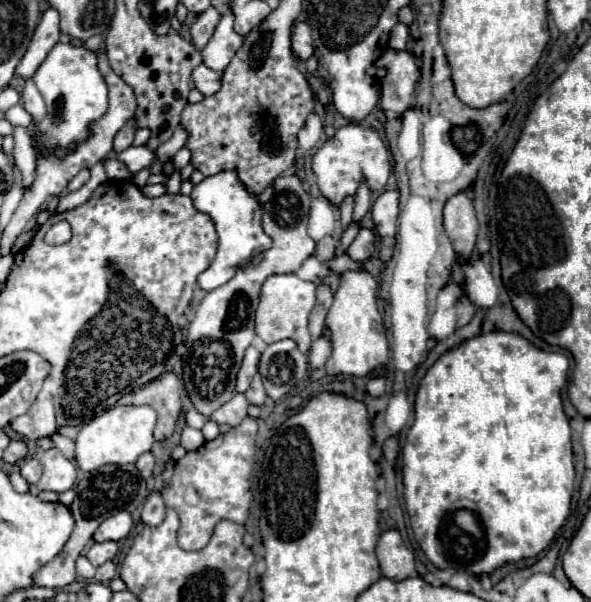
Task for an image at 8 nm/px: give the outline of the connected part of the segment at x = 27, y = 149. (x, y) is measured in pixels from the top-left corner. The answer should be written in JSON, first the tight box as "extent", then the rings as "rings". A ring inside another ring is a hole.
{"extent":[14,126,36,189],"rings":[[[20,126],[14,127],[14,165],[22,173],[24,189],[30,189],[36,177],[36,151],[31,144],[30,132]]]}

